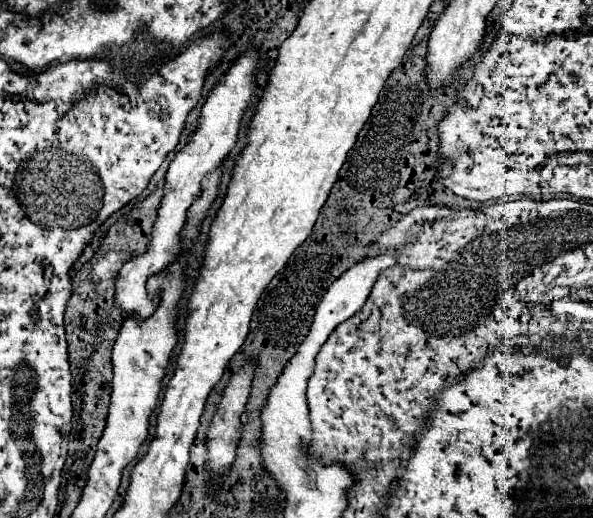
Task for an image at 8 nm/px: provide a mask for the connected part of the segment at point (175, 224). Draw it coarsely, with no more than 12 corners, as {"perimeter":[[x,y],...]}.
{"perimeter":[[249,49],[213,87],[167,169],[147,249],[117,275],[123,319],[155,313],[147,277],[183,253],[187,211],[237,143],[255,89]]}

